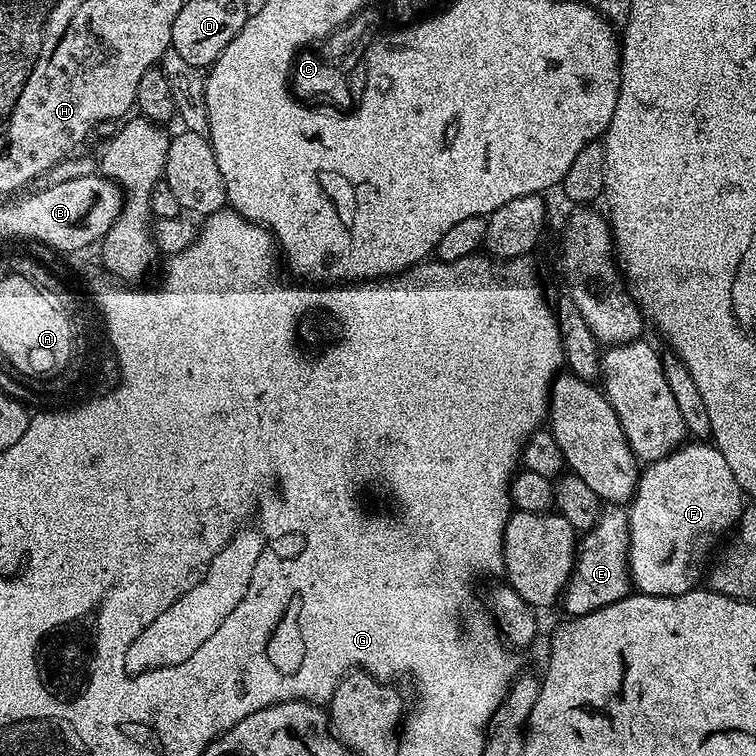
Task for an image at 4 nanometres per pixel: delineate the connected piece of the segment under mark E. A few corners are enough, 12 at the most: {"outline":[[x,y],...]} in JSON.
{"outline":[[628,508],[583,533],[562,593],[569,617],[633,591]]}

